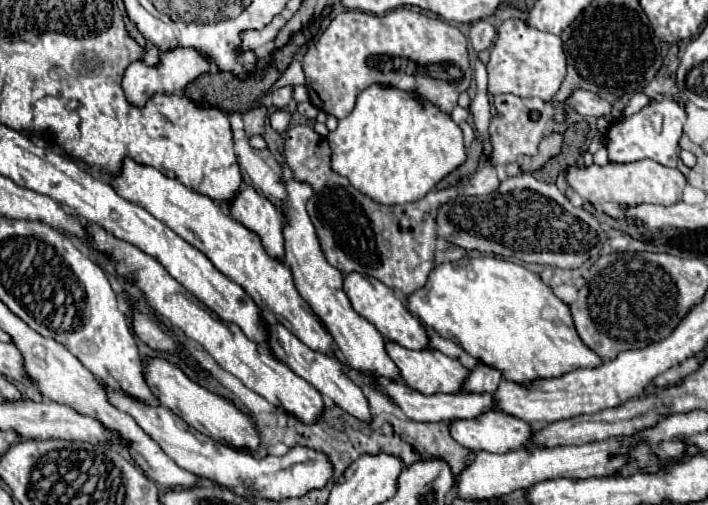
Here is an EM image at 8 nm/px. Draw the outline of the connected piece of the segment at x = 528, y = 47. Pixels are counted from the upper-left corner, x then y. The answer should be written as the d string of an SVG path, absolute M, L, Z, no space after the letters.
M506 20L498 28L496 44L490 48L488 68L488 92L490 94L516 94L522 98L538 96L544 102L552 100L566 76L566 54L560 36L534 30L522 20Z

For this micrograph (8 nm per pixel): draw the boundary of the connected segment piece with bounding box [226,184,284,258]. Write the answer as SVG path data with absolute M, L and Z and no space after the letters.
M242 184L240 192L234 200L226 204L230 216L242 222L246 228L258 232L264 242L264 248L270 256L282 258L284 254L284 238L282 238L282 224L284 216L276 206L250 184Z

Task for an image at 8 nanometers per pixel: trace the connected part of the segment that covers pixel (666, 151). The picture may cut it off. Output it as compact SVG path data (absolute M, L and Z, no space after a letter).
M650 100L638 114L632 114L628 118L616 120L606 134L606 148L608 148L608 158L610 162L634 162L642 158L656 160L660 164L676 166L678 158L678 140L682 138L682 128L686 124L686 112L684 108L672 100Z

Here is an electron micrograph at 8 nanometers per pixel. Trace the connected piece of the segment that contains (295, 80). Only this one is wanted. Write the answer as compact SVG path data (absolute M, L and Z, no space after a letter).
M298 60L290 62L288 70L280 76L278 86L286 86L286 84L292 84L292 86L304 86L306 84L306 80L304 80L304 68L302 68L302 64Z

